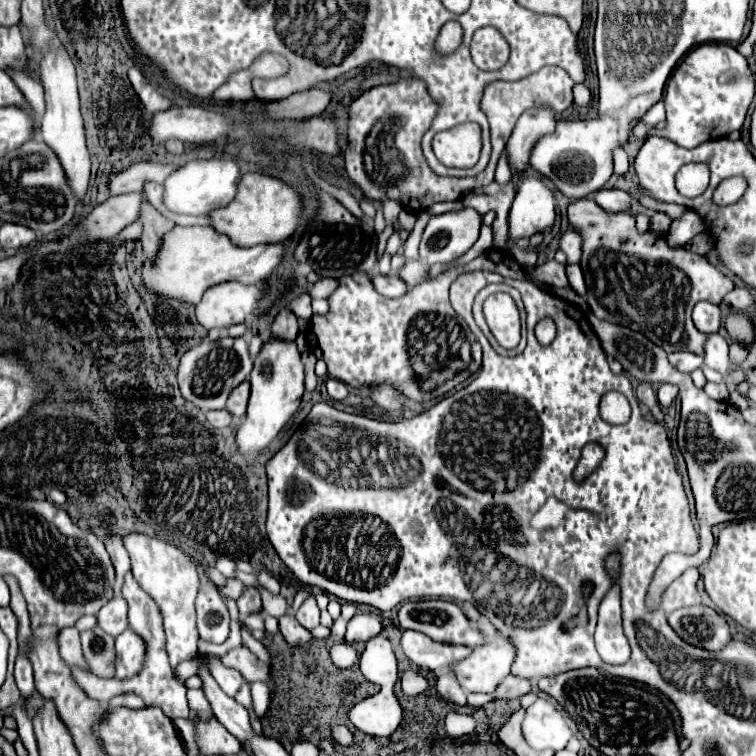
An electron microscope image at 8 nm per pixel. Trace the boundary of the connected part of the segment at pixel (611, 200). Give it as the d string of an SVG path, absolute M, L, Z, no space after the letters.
M602 189L602 191L596 191L594 195L594 201L606 209L606 211L628 211L630 209L630 195L622 189Z

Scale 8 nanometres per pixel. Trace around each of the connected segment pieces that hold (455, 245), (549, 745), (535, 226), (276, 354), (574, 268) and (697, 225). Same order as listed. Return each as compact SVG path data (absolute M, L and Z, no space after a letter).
M460 209L432 217L422 235L420 259L428 265L458 259L476 243L480 227L482 215L474 209Z
M536 699L524 715L522 735L528 739L528 745L536 751L554 749L560 751L572 737L572 731L560 711L554 709L554 703L548 699Z
M524 177L510 207L508 237L522 239L544 231L556 219L554 193L536 177Z
M266 337L264 345L254 361L252 369L252 393L246 417L238 429L236 441L240 453L248 465L254 465L260 449L266 449L278 435L278 431L288 423L288 419L300 407L300 397L304 393L304 363L294 341L282 341Z
M566 265L566 273L568 273L568 281L570 281L570 287L578 293L578 295L586 295L586 283L581 267L578 265Z
M688 211L682 219L678 219L670 225L666 239L668 239L670 247L684 247L694 235L704 233L704 231L706 231L706 227L704 227L704 221L700 219L700 215L694 211Z

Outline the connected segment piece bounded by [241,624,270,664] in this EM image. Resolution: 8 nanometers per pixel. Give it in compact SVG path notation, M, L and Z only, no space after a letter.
M241 624L241 637L242 644L249 648L260 660L264 663L270 664L270 655L268 650L262 645L261 642L256 640L252 634L246 630L246 628Z

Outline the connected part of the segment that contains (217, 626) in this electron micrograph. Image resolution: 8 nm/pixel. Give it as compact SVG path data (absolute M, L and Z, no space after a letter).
M214 585L200 589L196 599L198 635L210 643L224 643L230 633L230 615Z

